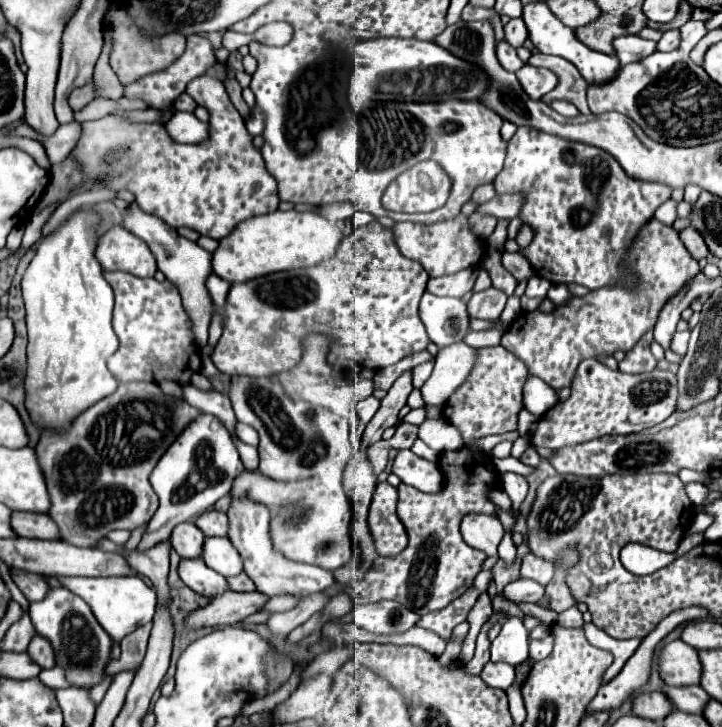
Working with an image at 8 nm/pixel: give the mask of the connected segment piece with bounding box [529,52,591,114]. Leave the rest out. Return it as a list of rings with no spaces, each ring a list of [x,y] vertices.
[[[533,52],[529,58],[529,64],[549,68],[551,72],[555,72],[559,76],[559,86],[553,92],[545,94],[545,98],[543,98],[545,104],[551,104],[553,100],[567,100],[567,102],[575,104],[581,114],[591,114],[589,106],[587,106],[587,98],[585,98],[587,82],[585,82],[585,78],[581,78],[581,72],[569,60]]]

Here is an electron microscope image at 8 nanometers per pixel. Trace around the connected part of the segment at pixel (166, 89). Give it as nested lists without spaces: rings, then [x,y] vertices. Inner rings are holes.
[[[193,34],[193,36],[187,38],[187,48],[185,48],[183,56],[181,56],[177,62],[173,62],[173,64],[171,64],[167,70],[163,70],[163,72],[149,74],[149,76],[145,76],[145,78],[141,78],[141,80],[125,86],[125,96],[129,96],[129,98],[143,98],[143,100],[149,102],[151,108],[169,106],[181,92],[185,92],[187,84],[189,84],[193,78],[205,74],[205,70],[207,70],[213,62],[215,62],[215,54],[213,54],[213,46],[209,44],[209,40],[203,38],[203,36]]]

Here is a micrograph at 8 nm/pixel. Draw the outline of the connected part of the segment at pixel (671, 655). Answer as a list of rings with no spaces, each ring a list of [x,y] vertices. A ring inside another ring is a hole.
[[[681,640],[665,644],[659,652],[659,676],[667,686],[699,684],[701,662],[697,650]]]

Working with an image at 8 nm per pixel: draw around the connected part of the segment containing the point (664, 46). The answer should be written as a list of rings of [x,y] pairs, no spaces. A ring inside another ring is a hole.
[[[667,30],[663,36],[661,36],[661,40],[657,42],[657,50],[659,52],[671,52],[671,50],[675,50],[677,46],[679,46],[679,30]]]

